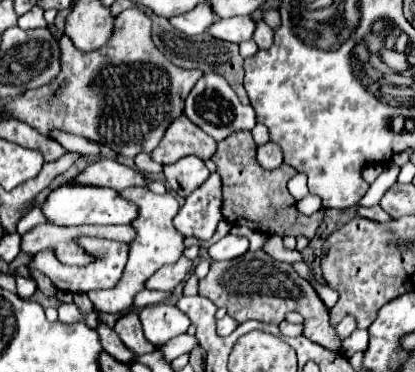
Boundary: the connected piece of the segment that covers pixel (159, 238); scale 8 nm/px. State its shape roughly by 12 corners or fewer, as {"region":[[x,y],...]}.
{"region":[[147,188],[121,192],[139,206],[125,276],[89,292],[99,312],[119,314],[163,266],[183,256],[173,226],[177,200]]}

